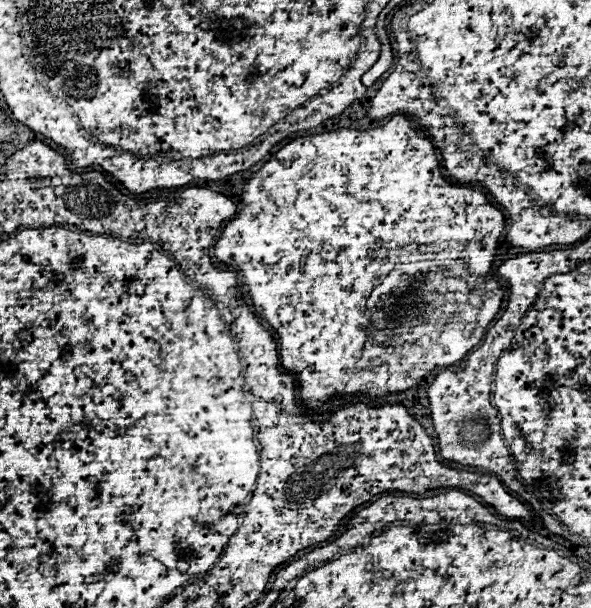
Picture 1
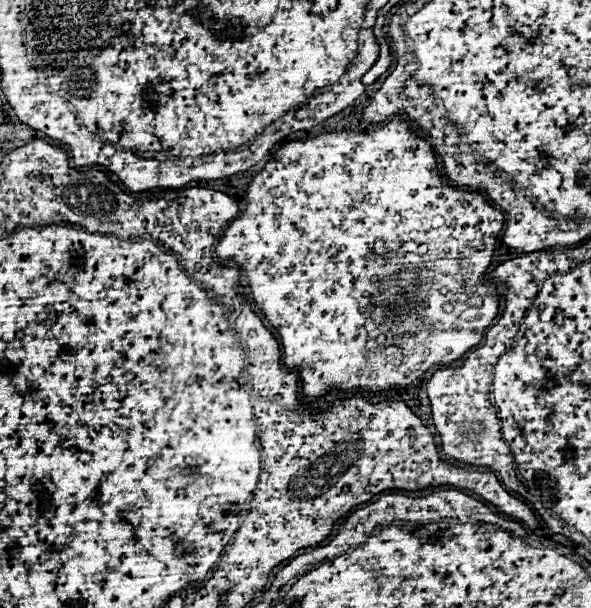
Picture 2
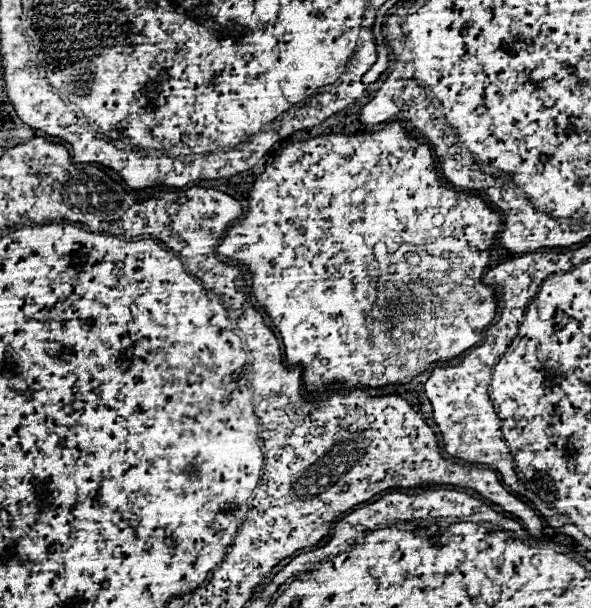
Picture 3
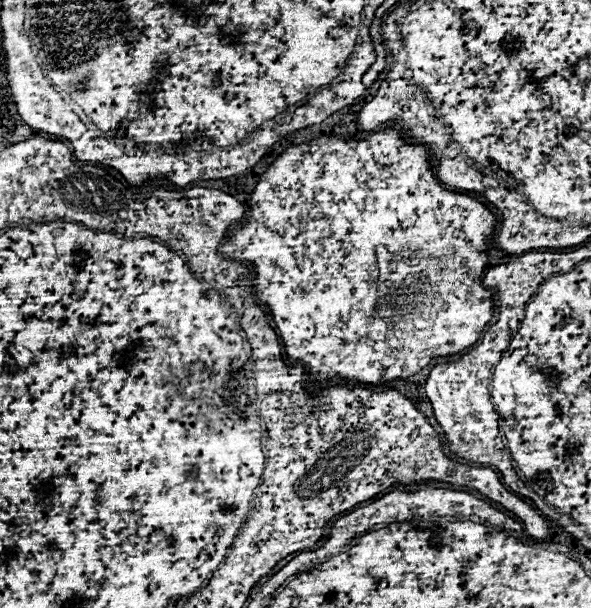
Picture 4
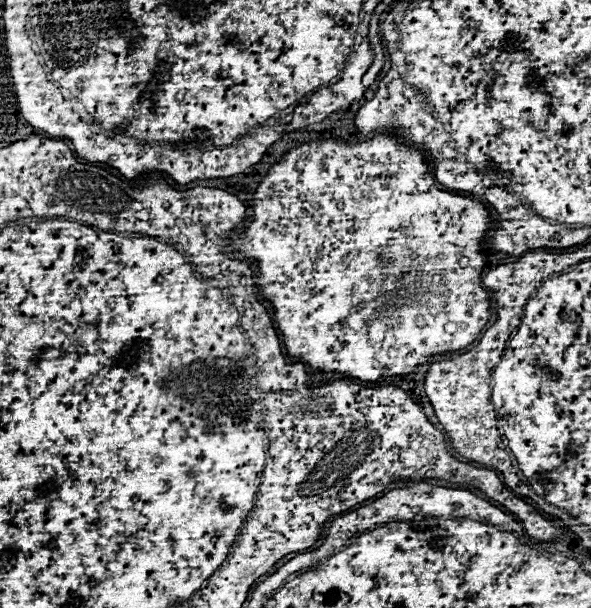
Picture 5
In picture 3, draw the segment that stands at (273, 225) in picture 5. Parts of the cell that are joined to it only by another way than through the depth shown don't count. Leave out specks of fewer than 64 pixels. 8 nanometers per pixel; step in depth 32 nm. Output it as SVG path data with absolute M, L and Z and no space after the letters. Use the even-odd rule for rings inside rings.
M394 122L388 124L384 130L370 132L370 134L354 134L354 136L324 134L308 142L290 144L284 150L280 150L274 162L266 166L266 172L262 172L254 182L248 198L248 214L228 230L224 242L218 246L218 254L250 270L252 294L260 304L258 308L264 308L272 324L278 328L286 350L286 362L292 366L302 366L306 392L320 394L329 384L338 384L342 388L352 388L358 384L370 388L382 388L394 382L402 382L402 384L410 382L432 362L436 362L436 292L440 292L440 300L444 300L444 308L448 308L448 312L440 316L440 320L444 320L444 360L452 360L464 350L468 350L470 346L474 346L476 342L480 342L484 328L490 324L490 320L496 314L494 288L486 286L482 282L482 276L490 260L490 254L484 252L490 252L494 244L494 236L498 234L498 226L500 226L500 214L488 208L484 200L474 194L446 188L438 172L434 170L434 158L428 144L416 142L416 138L408 136L402 124Z

